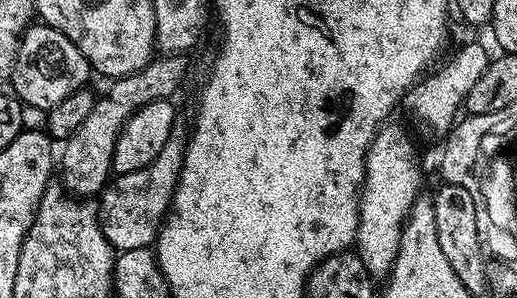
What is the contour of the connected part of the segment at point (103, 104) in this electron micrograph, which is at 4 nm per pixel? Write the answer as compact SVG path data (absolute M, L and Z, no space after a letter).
M158 54L149 60L143 69L121 79L112 80L105 92L97 95L95 105L91 109L87 121L75 129L70 139L64 140L65 147L59 151L59 175L64 190L73 197L93 197L110 182L113 171L113 150L119 133L125 123L143 105L151 101L172 100L173 94L181 87L185 79L185 63L181 55Z

